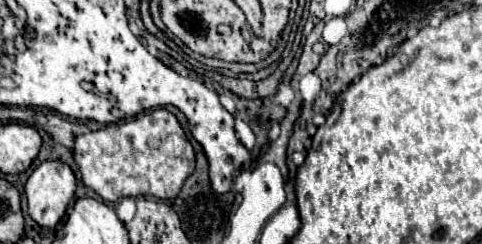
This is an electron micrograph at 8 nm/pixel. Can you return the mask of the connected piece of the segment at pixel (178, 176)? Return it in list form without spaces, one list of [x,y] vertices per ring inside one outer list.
[[[155,109],[149,115],[139,115],[131,121],[111,123],[103,129],[79,135],[75,139],[73,157],[85,187],[109,203],[139,195],[175,199],[185,179],[195,171],[193,145],[185,137],[177,117],[167,109]]]

